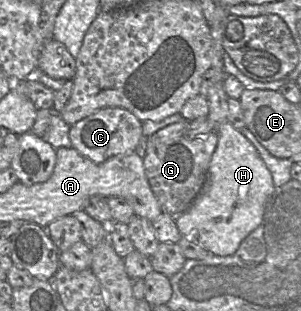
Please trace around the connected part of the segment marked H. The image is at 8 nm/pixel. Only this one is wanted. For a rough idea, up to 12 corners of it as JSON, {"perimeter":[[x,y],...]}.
{"perimeter":[[216,127],[206,181],[175,218],[182,236],[233,255],[275,190],[254,145]]}

